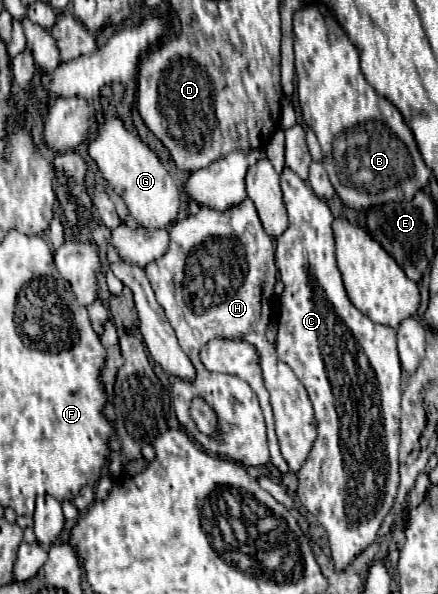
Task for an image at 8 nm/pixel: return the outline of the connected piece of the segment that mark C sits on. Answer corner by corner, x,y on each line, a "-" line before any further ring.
284,166
284,170
280,172
280,186
284,192
284,204
288,210
288,218
290,218
290,226
288,230
282,234
282,238
278,238
278,248
276,248
276,266
280,270
280,280
284,282
284,294
282,294
282,308
280,308
280,322
278,322
278,338
276,338
276,352
278,358
282,362
286,362
296,378
302,382
302,386
306,388
312,408
314,408
314,420
316,420
316,440
312,444
312,450
306,458
306,462
302,464
302,468
298,470
298,498
300,502
306,506
306,510
310,514
314,514
318,518
318,522
322,522
322,526
326,528
328,534
328,542
330,542
330,550
332,550
332,558
334,564
338,568
344,568
348,562
352,562
354,556
358,556
374,538
376,532
384,520
384,516
388,514
388,510
394,504
394,496
396,496
396,488
398,488
398,444
400,444
400,396
402,396
402,376
400,376
400,360
398,360
398,352
396,352
396,330
388,328
388,326
380,326
374,324
370,318
366,318
346,296
344,284
342,284
342,276
336,264
336,248
334,248
334,232
332,232
332,222
334,216
330,212
330,208
326,206
324,200
320,200
310,186
298,178
298,174
294,174
288,166

